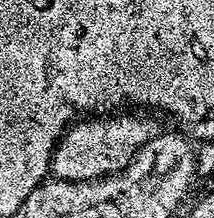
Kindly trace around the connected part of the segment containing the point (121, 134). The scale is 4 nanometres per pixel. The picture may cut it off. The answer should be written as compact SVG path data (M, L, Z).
M111 113L106 117L89 117L73 123L55 145L50 174L57 179L81 183L104 179L128 167L136 153L157 134L153 120L138 119L135 115L138 114Z

